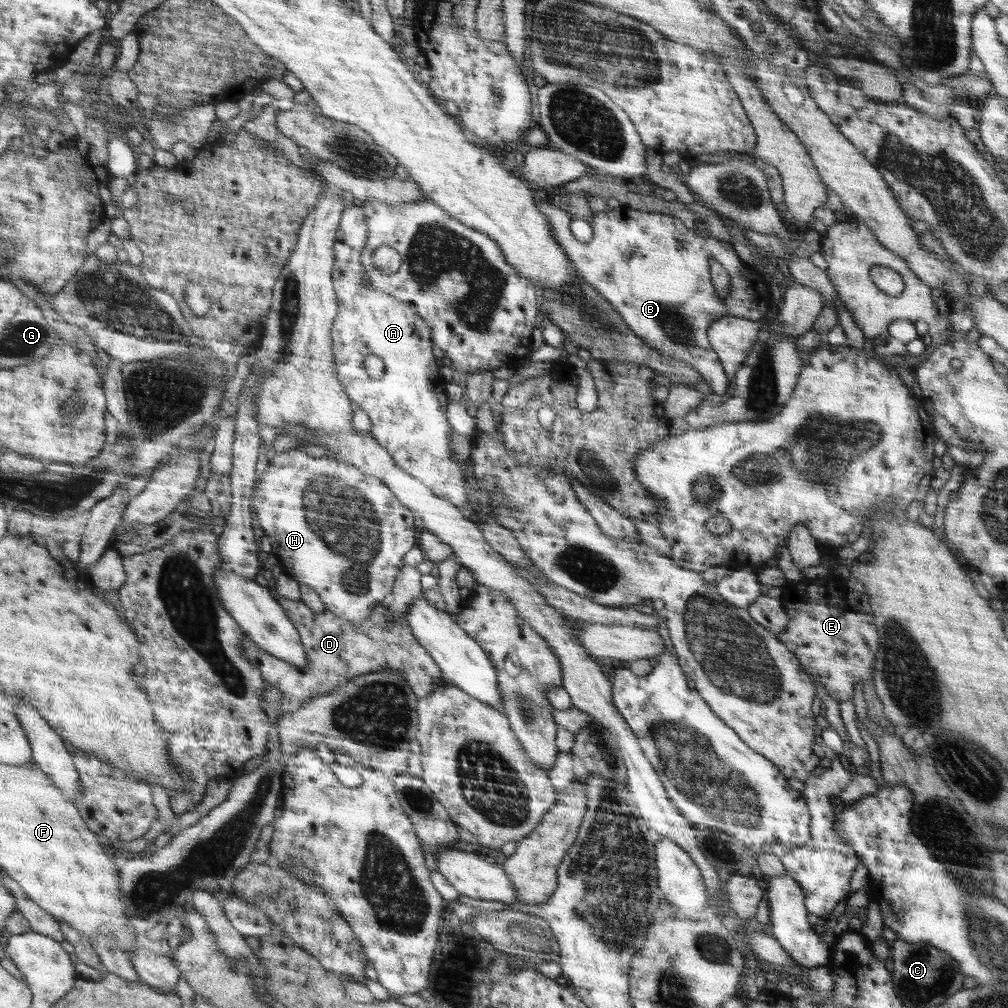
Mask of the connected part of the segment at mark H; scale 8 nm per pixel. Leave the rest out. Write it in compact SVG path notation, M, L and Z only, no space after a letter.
M294 448L278 452L271 460L269 460L268 468L260 476L259 483L251 497L252 504L256 508L257 520L260 524L261 534L264 534L270 540L272 545L272 553L276 556L279 566L283 572L296 580L299 584L304 584L312 588L325 605L325 609L341 617L344 620L350 620L354 623L364 623L370 616L377 605L384 603L384 598L390 596L390 590L393 590L400 573L400 568L405 566L404 554L416 544L416 532L414 532L414 514L412 509L408 510L407 505L404 505L396 496L395 493L384 484L379 477L364 474L360 468L352 466L344 461L336 460L335 458L322 457L312 458L306 452L294 450Z

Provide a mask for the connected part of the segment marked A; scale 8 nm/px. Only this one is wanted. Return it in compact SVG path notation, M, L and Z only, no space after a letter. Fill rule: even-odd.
M353 205L344 208L343 216L338 223L334 244L335 259L331 272L332 282L339 301L339 312L331 328L332 352L335 355L336 374L344 380L344 388L348 388L348 396L352 396L354 405L358 404L368 414L372 424L370 433L376 441L388 449L398 467L408 471L410 475L423 481L436 496L444 497L456 506L464 506L470 498L466 492L466 472L468 464L454 457L450 434L453 428L446 420L446 392L442 386L440 374L436 374L436 360L432 356L430 328L424 320L406 303L388 294L368 290L366 276L362 270L360 254L366 245L368 224L364 218L364 210ZM368 356L378 356L384 364L384 372L380 380L372 380L364 370L364 362Z

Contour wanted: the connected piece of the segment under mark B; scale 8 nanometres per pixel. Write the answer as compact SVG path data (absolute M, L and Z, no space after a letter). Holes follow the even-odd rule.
M547 200L541 201L538 208L550 219L552 233L574 264L577 275L628 320L628 326L636 336L664 356L691 364L714 394L726 392L728 378L707 336L708 327L727 316L758 321L764 318L773 302L763 276L740 258L730 243L702 238L671 214L641 211L625 204L597 212L590 219L592 240L578 242L570 231L573 218L568 211ZM678 241L682 241L684 247L679 246ZM710 260L721 264L732 278L730 294L726 298L720 298L714 290Z

